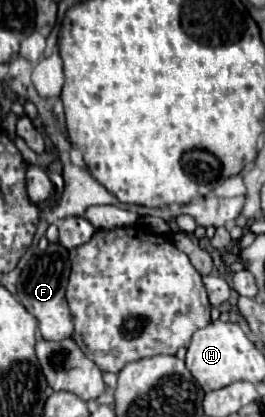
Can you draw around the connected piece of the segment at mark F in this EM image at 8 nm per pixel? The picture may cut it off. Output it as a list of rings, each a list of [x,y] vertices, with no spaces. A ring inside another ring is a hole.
[[[50,244],[42,254],[34,256],[20,274],[18,298],[24,304],[24,308],[32,316],[36,316],[38,328],[40,328],[40,334],[44,340],[58,342],[58,340],[70,338],[70,334],[74,330],[70,312],[68,312],[68,304],[64,300],[68,274],[70,274],[70,260],[68,260],[68,250],[62,248],[62,244]]]

